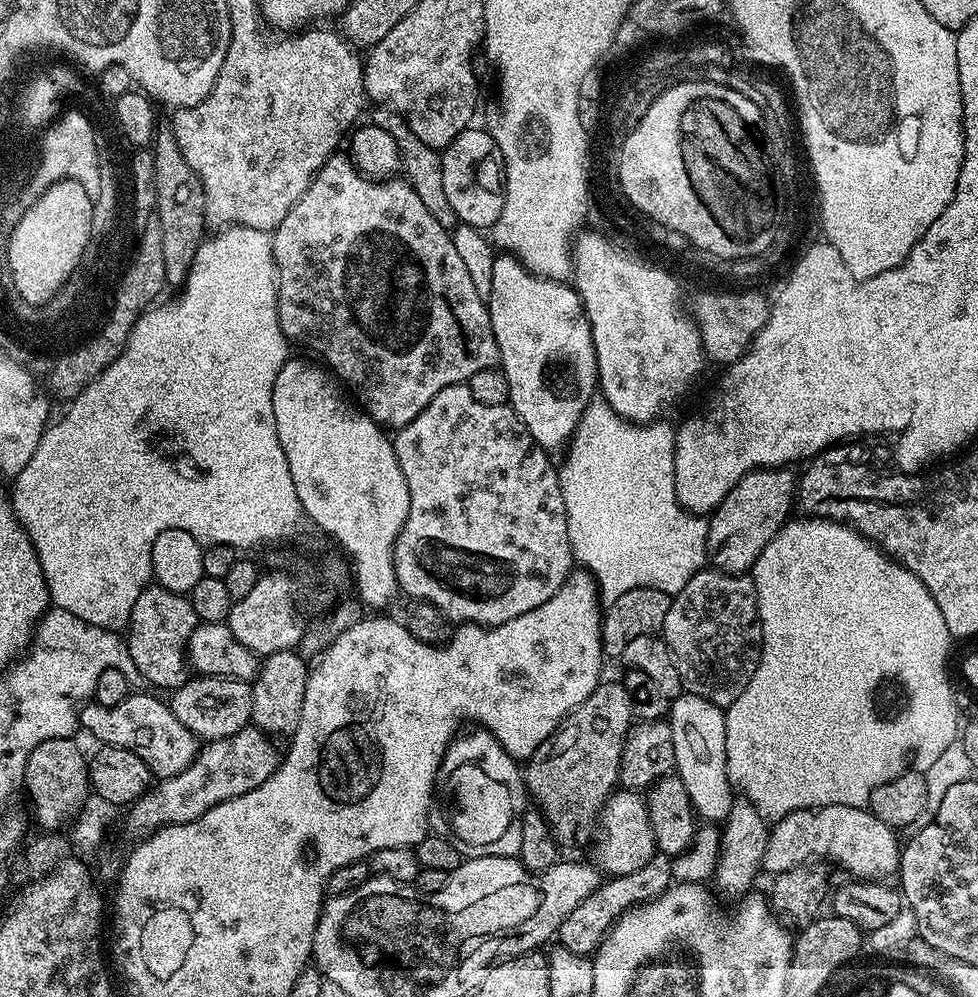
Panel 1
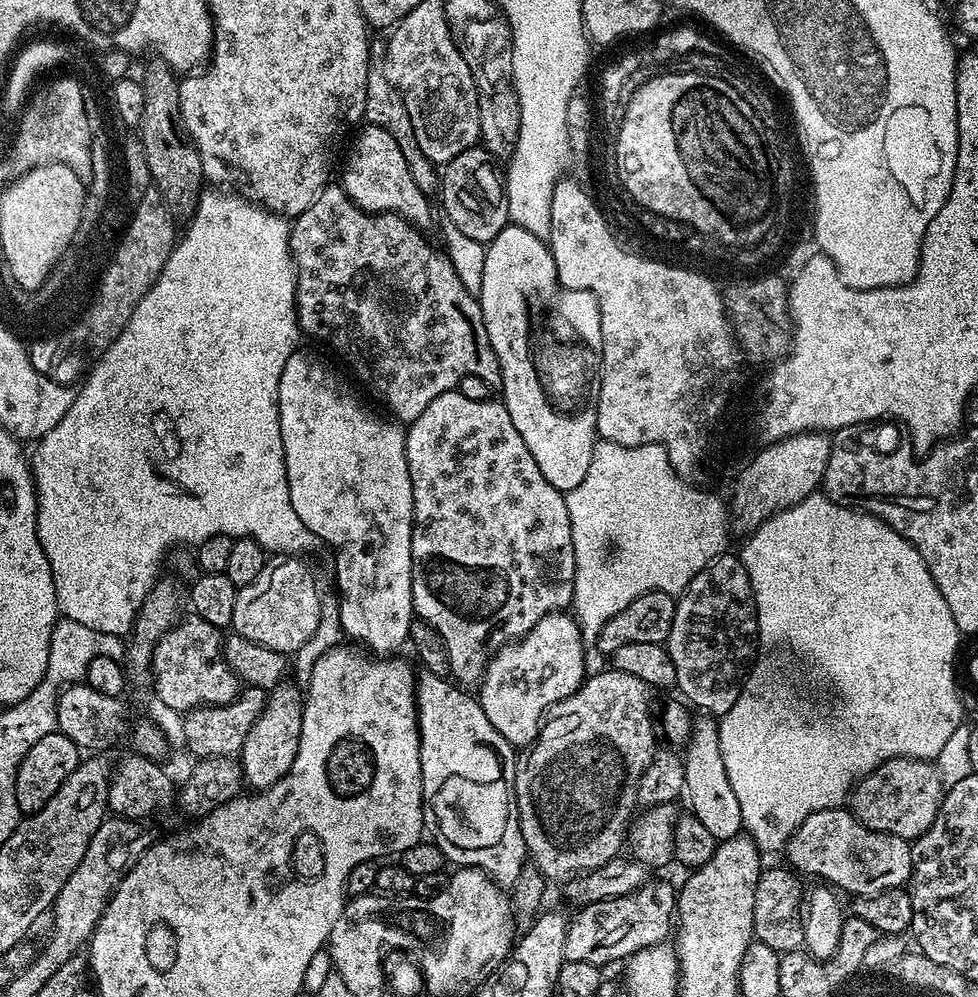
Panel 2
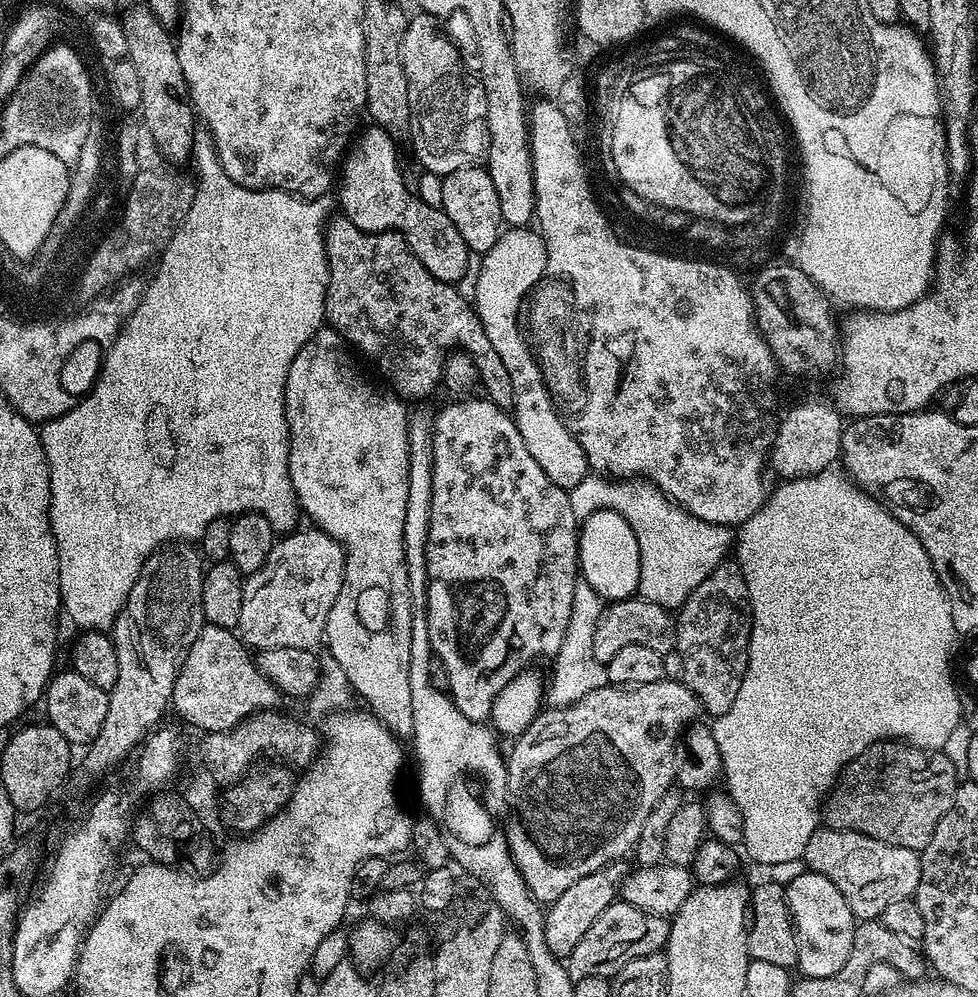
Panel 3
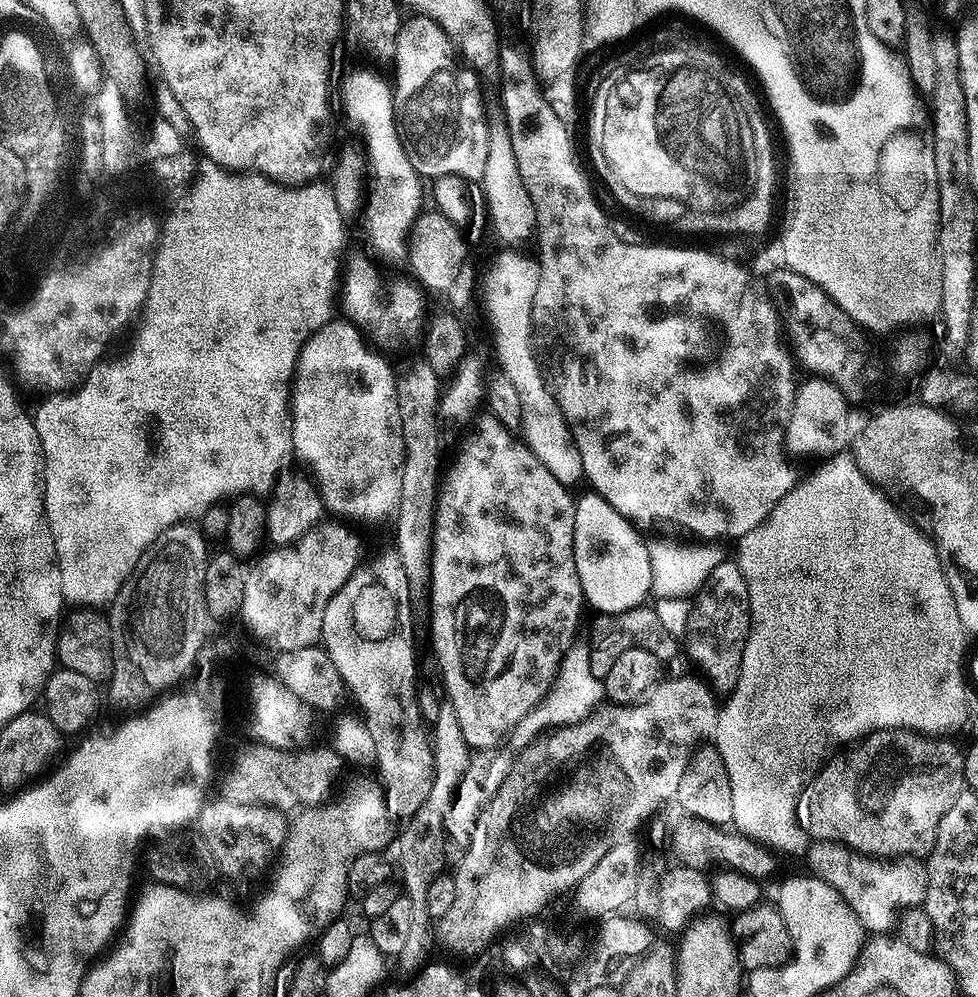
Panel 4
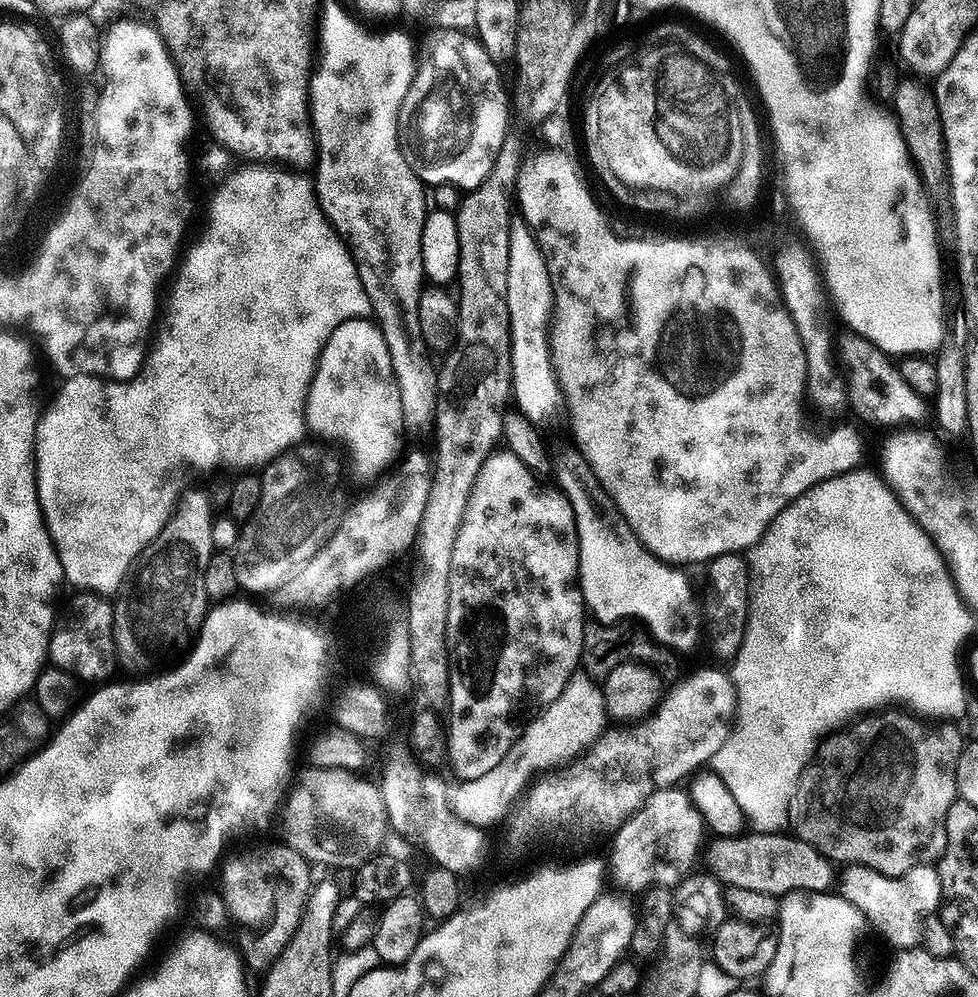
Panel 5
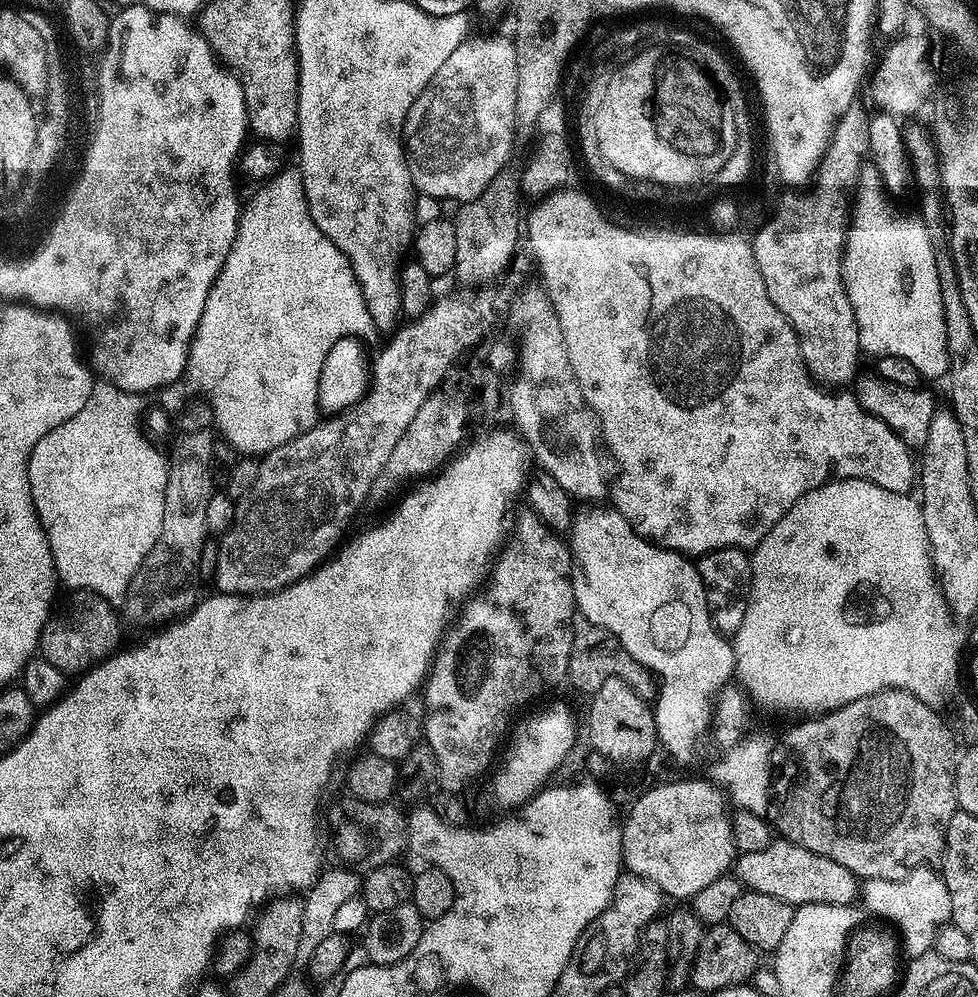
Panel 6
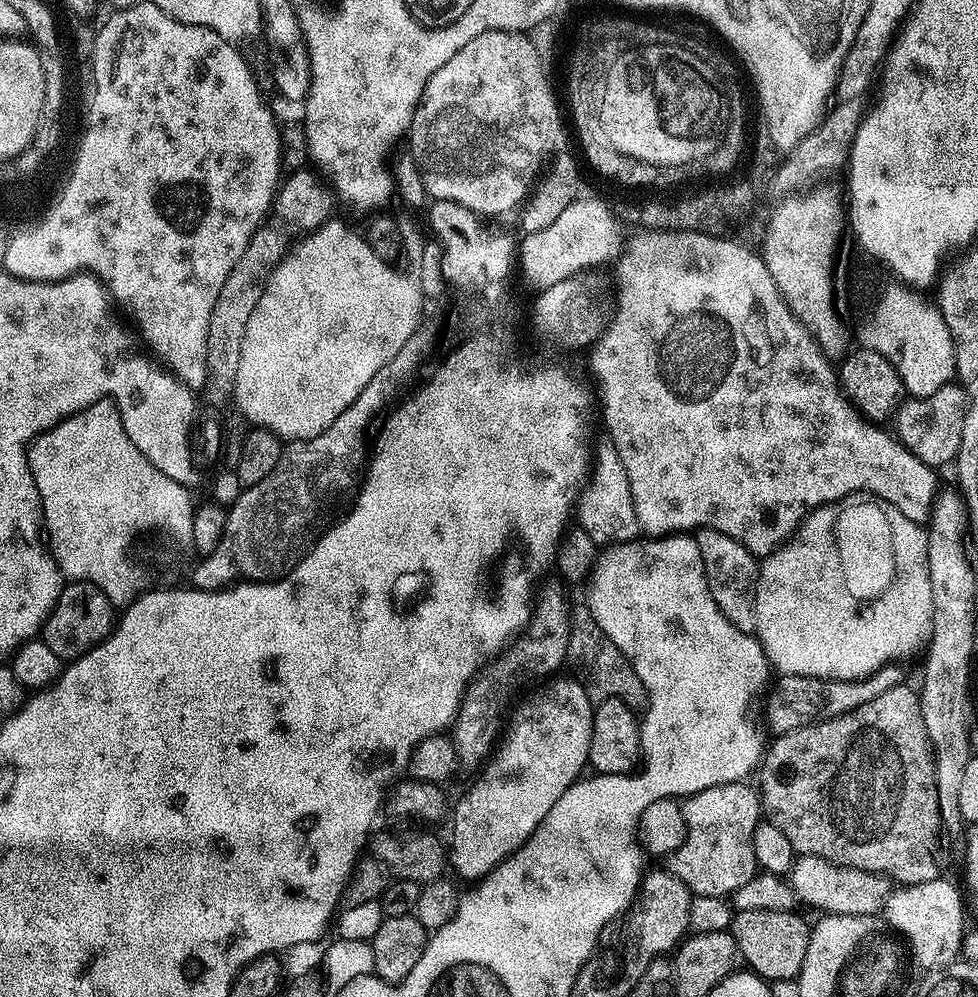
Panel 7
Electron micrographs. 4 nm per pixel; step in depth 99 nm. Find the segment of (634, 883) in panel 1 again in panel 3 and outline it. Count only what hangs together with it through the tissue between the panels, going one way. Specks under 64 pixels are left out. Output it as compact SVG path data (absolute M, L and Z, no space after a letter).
M613 902L598 914L598 918L594 918L590 930L582 934L582 942L578 942L566 958L570 978L578 981L591 976L615 976L626 962L661 951L668 942L668 925L665 917L644 912L638 906Z

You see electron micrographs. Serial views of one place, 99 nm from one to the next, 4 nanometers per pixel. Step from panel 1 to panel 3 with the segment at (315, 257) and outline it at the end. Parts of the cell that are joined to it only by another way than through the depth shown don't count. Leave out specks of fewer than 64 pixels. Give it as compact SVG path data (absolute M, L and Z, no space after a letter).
M343 214L329 219L324 234L324 249L328 259L328 297L324 303L324 319L357 353L376 363L376 368L388 379L387 387L405 402L420 402L441 383L444 360L449 352L463 350L475 362L480 384L485 388L487 399L499 408L515 409L514 382L498 358L498 350L490 346L486 330L478 318L475 307L462 298L459 287L434 278L422 262L410 250L404 237L397 231L368 233L354 226Z

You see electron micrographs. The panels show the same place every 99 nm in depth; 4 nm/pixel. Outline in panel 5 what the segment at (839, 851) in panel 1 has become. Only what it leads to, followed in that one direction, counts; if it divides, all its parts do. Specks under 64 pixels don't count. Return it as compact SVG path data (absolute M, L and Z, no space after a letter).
M857 864L847 865L838 876L838 892L868 917L868 923L893 944L893 949L907 950L921 943L924 917L933 915L942 904L940 873L932 864L919 864L901 876L878 874Z

